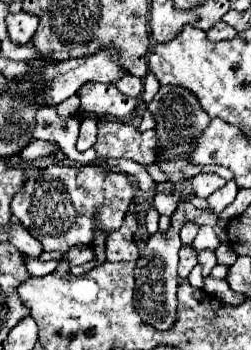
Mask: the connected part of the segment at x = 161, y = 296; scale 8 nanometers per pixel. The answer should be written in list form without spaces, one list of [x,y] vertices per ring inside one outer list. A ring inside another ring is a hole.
[[[179,204],[179,208],[175,210],[175,214],[171,216],[171,228],[167,234],[155,232],[153,236],[149,236],[145,248],[141,250],[141,256],[135,264],[135,296],[133,296],[133,308],[137,310],[137,314],[141,316],[141,320],[157,330],[167,330],[173,328],[173,324],[177,322],[177,288],[183,280],[179,280],[177,276],[177,262],[179,262],[179,228],[185,222],[193,221],[199,226],[202,222],[207,222],[216,232],[221,242],[228,240],[227,234],[217,223],[217,216],[210,210],[197,210],[191,204]]]

